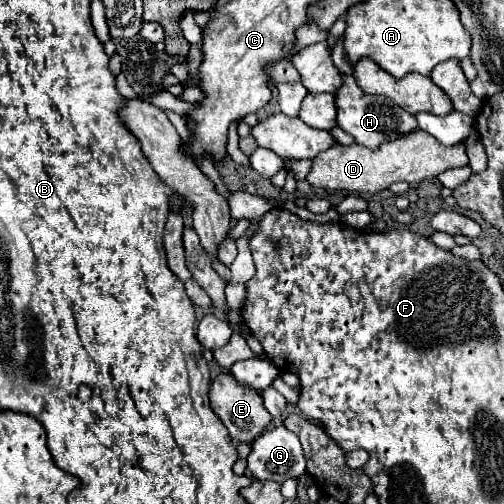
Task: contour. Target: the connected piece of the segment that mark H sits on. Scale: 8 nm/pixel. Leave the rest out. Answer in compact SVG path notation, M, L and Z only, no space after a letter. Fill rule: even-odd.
M342 74L342 84L336 90L334 98L336 98L336 126L342 128L346 134L350 134L356 144L376 148L378 144L382 144L386 140L394 140L394 138L418 128L416 118L410 112L402 110L398 104L394 104L386 96L364 94L364 90L358 88L358 84L352 76Z

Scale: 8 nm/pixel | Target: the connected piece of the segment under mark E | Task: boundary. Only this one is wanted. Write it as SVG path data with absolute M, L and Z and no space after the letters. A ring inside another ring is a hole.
M220 372L214 378L212 388L210 388L210 404L212 404L212 410L224 422L224 426L228 428L232 440L236 440L236 442L248 442L250 444L258 434L262 434L268 428L268 424L272 420L272 416L268 414L268 410L262 404L260 392L240 384L230 372Z

